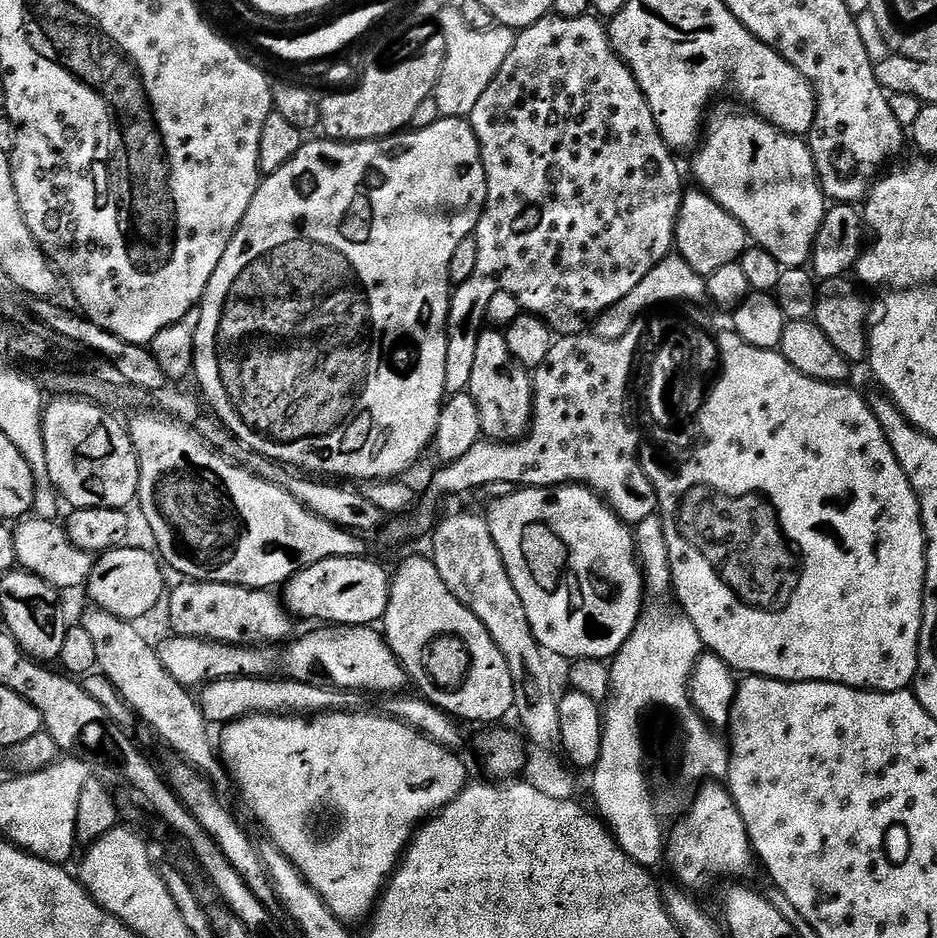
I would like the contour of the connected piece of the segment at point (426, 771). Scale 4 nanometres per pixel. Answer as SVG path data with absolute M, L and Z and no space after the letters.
M357 710L354 712L321 712L318 716L274 716L271 714L257 714L243 716L241 720L234 720L231 724L223 725L221 736L218 736L218 752L222 757L229 773L236 775L236 788L244 799L246 807L252 811L252 816L268 831L267 839L275 844L276 849L306 878L310 886L318 892L330 906L330 910L338 919L345 922L352 920L367 921L371 917L387 883L396 871L416 829L421 823L440 812L460 796L460 791L469 783L470 777L459 760L457 753L450 748L438 746L430 738L426 738L418 730L406 726L402 722L393 720L387 714L375 716L372 712Z

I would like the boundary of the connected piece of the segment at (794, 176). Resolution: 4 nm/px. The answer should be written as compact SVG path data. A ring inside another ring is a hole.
M739 111L711 113L706 124L706 135L695 149L696 157L692 160L692 172L700 183L697 185L714 202L718 202L722 210L729 212L759 247L774 254L781 269L803 268L811 261L812 247L826 211L826 197L816 176L812 152L801 137L775 128L760 116Z

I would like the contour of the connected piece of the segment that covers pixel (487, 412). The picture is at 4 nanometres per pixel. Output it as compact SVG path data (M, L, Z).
M481 331L474 350L474 374L470 374L468 395L474 398L480 431L489 440L515 442L524 439L532 422L532 378L510 354L503 331Z

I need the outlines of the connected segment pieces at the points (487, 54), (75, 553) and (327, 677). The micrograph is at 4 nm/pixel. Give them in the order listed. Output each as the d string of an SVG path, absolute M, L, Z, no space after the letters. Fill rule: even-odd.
M445 6L438 23L439 31L446 38L446 58L442 62L442 74L436 83L434 98L441 117L468 118L486 86L490 86L494 74L502 70L502 62L506 62L506 54L510 54L516 41L516 32L503 26L493 26L490 30L470 30L470 26L462 22L462 14L456 6Z
M21 519L14 528L14 546L17 565L23 571L42 578L52 588L83 589L87 585L94 563L93 553L78 550L78 546L74 546L74 542L70 542L70 538L64 532L63 523L56 520Z
M341 624L317 628L320 628L317 632L306 633L301 640L293 639L285 652L280 646L223 644L217 640L175 634L167 635L158 645L158 651L162 666L170 670L170 678L189 690L219 680L240 680L244 676L272 678L280 673L289 680L304 680L308 684L319 682L365 694L400 694L407 689L404 687L409 687L408 673L400 665L400 659L390 650L388 641L375 627ZM283 668L284 672L280 672Z

